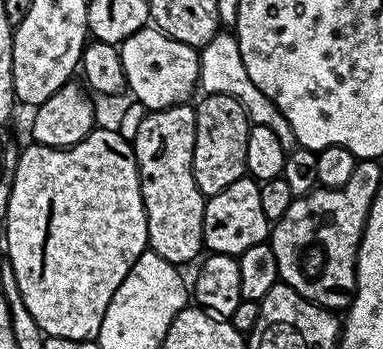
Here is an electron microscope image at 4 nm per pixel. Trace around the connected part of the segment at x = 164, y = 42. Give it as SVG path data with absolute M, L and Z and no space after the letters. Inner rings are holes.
M146 25L141 31L127 37L125 42L120 44L119 50L128 94L133 94L132 98L142 103L146 112L188 104L193 90L198 90L201 60L198 48L183 45L183 41L175 41L175 37L157 30L152 25Z

